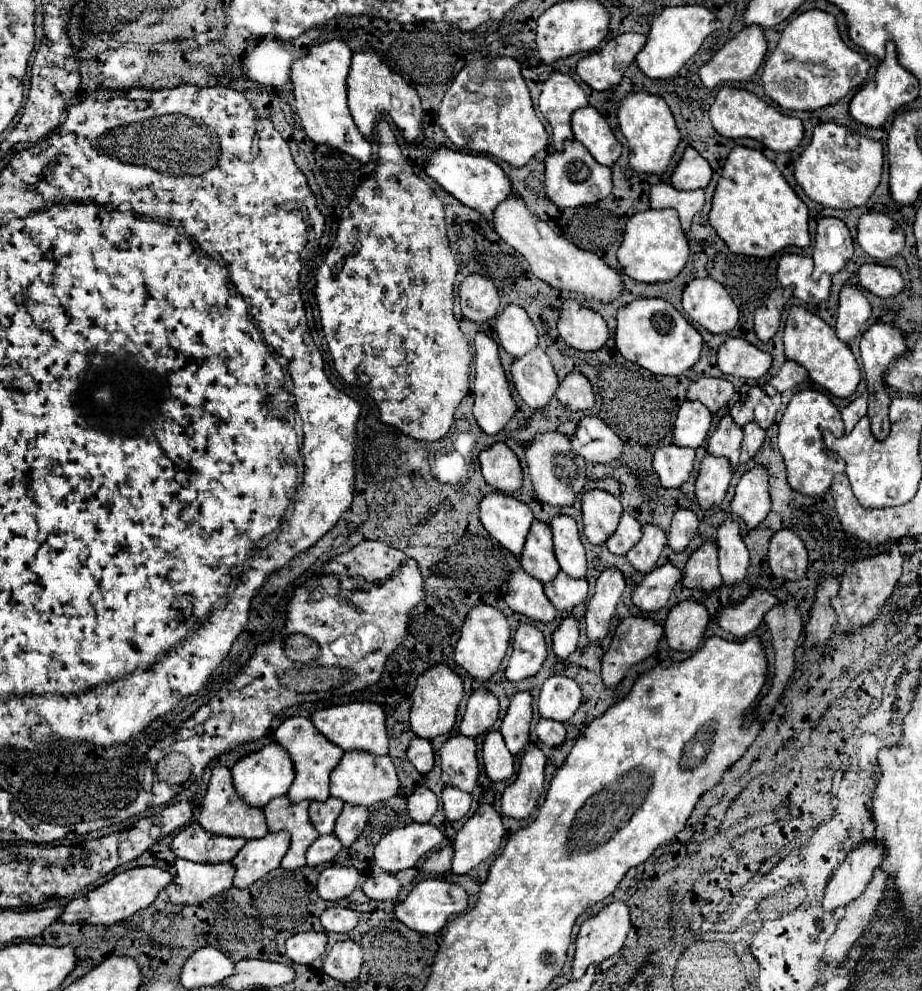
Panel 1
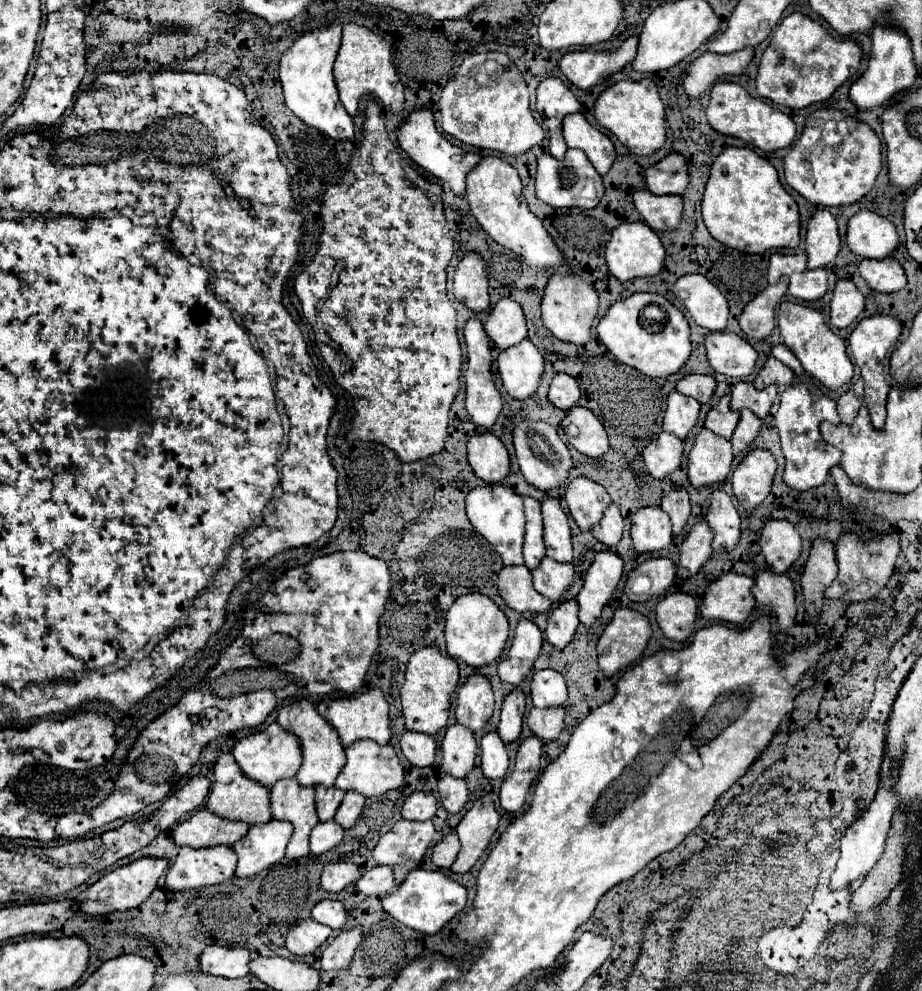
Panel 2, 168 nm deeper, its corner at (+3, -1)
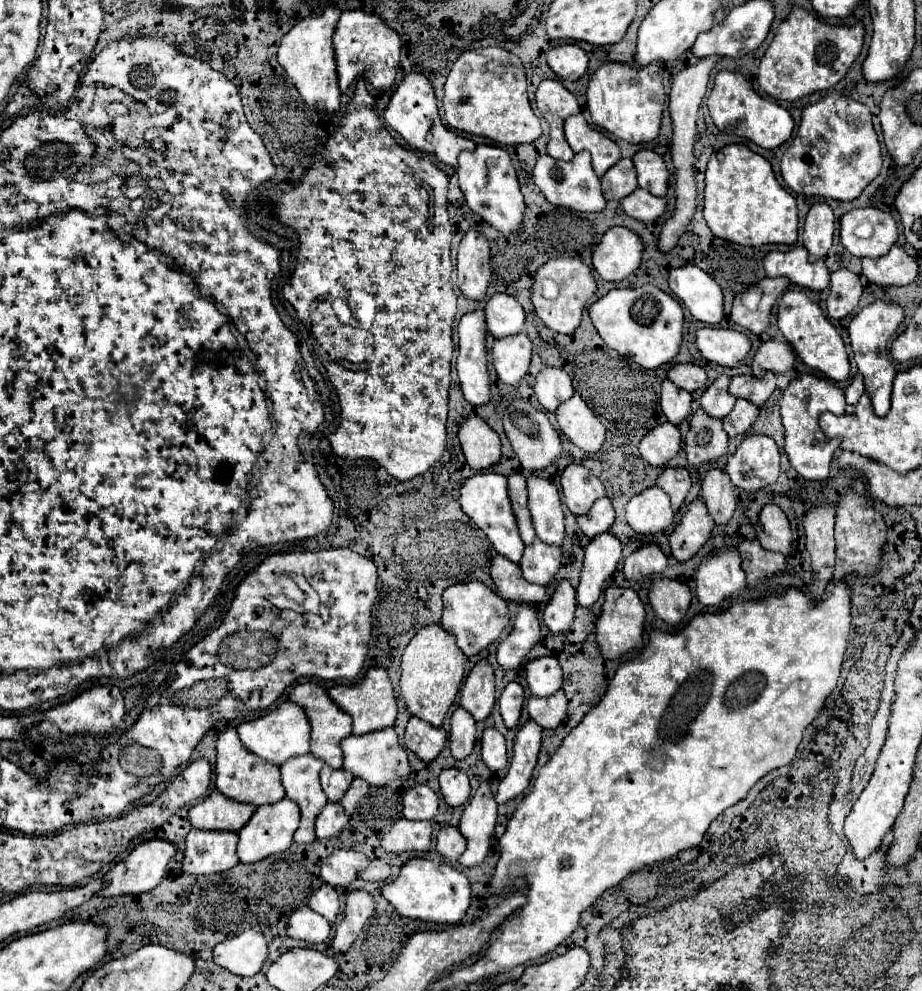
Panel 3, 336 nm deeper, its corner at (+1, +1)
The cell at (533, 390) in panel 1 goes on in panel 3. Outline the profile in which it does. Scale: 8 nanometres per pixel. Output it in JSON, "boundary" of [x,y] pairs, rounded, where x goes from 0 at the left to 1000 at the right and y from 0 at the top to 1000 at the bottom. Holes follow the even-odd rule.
{"boundary":[[[570,337],[538,341],[534,349],[534,367],[547,387],[564,387],[575,371],[577,345]]]}

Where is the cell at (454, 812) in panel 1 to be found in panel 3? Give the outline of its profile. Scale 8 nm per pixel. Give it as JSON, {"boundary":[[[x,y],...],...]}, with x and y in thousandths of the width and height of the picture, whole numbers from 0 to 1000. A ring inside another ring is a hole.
{"boundary":[[[484,775],[475,783],[477,799],[486,813],[501,813],[510,803],[510,791],[503,777],[497,775]]]}

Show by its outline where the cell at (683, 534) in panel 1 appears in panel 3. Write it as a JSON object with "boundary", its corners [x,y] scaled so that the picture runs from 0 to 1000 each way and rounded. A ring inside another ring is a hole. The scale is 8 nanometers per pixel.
{"boundary":[[[742,470],[735,472],[720,472],[720,476],[714,480],[711,488],[727,501],[729,515],[735,517],[746,494],[748,494],[748,478]]]}

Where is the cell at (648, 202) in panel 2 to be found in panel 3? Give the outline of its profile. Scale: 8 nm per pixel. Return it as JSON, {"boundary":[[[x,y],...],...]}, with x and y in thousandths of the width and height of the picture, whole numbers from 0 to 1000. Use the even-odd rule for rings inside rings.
{"boundary":[[[690,190],[685,196],[681,196],[679,200],[672,202],[672,208],[681,218],[685,218],[694,224],[709,224],[722,212],[722,202],[707,198],[705,194],[701,194],[696,190]]]}

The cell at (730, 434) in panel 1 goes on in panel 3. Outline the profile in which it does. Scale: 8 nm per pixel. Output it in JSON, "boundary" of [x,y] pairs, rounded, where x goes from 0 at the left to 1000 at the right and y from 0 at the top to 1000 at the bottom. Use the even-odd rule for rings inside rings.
{"boundary":[[[783,377],[764,394],[759,402],[759,410],[774,422],[785,422],[787,418],[792,418],[798,406],[798,402],[790,398],[790,387],[792,387],[792,379]]]}

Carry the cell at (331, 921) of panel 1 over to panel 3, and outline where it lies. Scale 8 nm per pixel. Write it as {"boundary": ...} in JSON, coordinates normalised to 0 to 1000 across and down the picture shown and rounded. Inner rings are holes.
{"boundary":[[[349,892],[349,894],[336,904],[334,914],[336,914],[341,920],[349,922],[356,930],[364,930],[367,916],[369,916],[367,900],[364,900],[358,892]]]}

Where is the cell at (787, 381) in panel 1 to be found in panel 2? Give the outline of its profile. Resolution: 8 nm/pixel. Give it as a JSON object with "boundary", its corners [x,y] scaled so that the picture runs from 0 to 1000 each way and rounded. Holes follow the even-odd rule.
{"boundary":[[[835,359],[835,361],[831,363],[829,371],[824,373],[824,377],[820,379],[818,390],[824,392],[824,394],[831,392],[831,390],[835,390],[835,387],[842,387],[842,390],[857,390],[859,383],[861,383],[861,375],[859,375],[855,369],[850,369],[848,365],[844,365],[842,361]]]}

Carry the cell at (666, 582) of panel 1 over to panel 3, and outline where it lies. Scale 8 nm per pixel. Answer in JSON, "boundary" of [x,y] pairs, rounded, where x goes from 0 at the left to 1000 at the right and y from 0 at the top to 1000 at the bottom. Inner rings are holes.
{"boundary":[[[703,549],[677,563],[677,579],[681,585],[698,585],[716,579],[725,571],[725,563],[714,549]]]}

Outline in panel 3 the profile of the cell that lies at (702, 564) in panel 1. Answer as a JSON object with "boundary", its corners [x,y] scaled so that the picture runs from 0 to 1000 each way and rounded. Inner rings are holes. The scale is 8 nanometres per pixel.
{"boundary":[[[755,503],[746,511],[746,515],[738,523],[738,527],[733,529],[731,537],[725,541],[729,561],[735,567],[746,567],[761,553],[761,549],[766,549],[772,533],[774,533],[774,525],[768,519],[764,505]]]}

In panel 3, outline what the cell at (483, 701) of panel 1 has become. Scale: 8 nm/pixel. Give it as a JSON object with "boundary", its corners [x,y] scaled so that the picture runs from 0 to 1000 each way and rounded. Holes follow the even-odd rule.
{"boundary":[[[529,666],[516,668],[516,672],[505,682],[499,710],[518,729],[527,727],[529,720],[534,718],[538,710],[538,700],[536,700],[536,674],[531,672]]]}

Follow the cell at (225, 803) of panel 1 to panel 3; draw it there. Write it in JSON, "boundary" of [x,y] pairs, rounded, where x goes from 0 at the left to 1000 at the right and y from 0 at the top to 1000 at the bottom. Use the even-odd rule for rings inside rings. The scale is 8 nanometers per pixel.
{"boundary":[[[245,733],[243,737],[236,739],[236,747],[234,747],[234,795],[258,809],[271,809],[275,813],[284,813],[284,811],[297,811],[302,807],[306,807],[308,801],[308,793],[304,787],[304,773],[289,769],[284,765],[280,765],[278,761],[273,761],[262,747],[258,745],[258,739],[254,733]]]}

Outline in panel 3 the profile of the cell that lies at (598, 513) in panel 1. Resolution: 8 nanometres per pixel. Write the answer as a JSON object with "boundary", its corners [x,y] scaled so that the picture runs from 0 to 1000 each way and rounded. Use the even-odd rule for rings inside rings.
{"boundary":[[[631,468],[614,470],[607,480],[607,488],[614,511],[623,521],[636,519],[649,503],[657,501],[653,486]]]}

